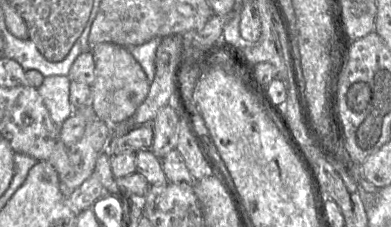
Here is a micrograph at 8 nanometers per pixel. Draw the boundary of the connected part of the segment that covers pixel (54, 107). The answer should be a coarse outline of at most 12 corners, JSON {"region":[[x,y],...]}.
{"region":[[68,76],[37,89],[58,128],[74,113]]}

